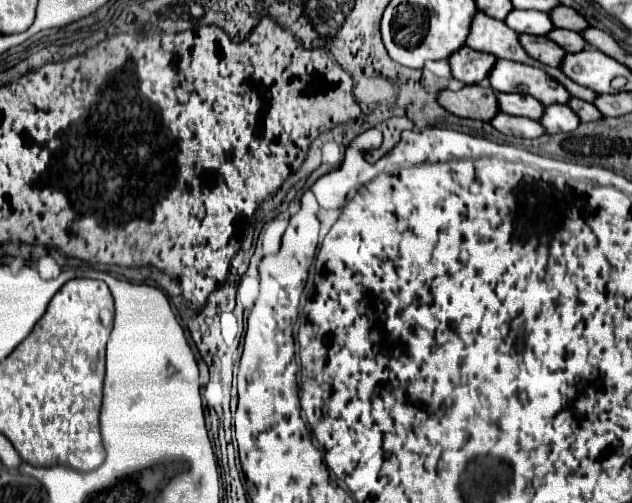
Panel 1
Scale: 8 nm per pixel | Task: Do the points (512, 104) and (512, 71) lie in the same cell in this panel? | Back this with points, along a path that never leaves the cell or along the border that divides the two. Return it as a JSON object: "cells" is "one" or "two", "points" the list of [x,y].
{"cells":"two","points":[[498,93],[522,93],[525,95],[530,95],[531,97],[537,99],[537,101],[544,103],[546,106]]}

